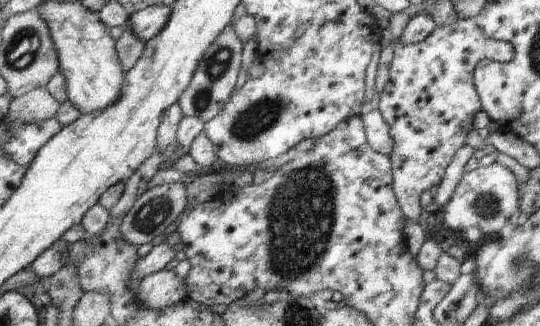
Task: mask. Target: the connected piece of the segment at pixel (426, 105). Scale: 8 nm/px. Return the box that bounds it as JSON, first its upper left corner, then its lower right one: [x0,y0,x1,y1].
[379,19,514,222]

